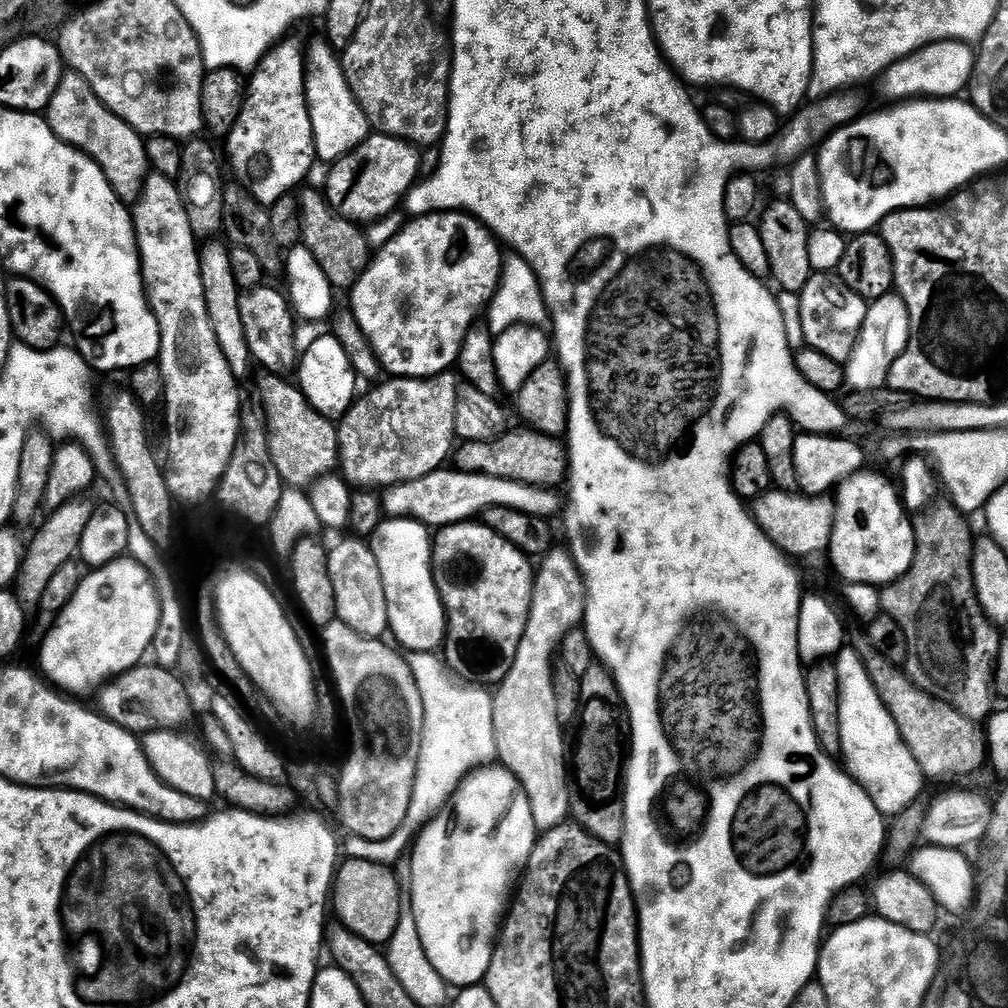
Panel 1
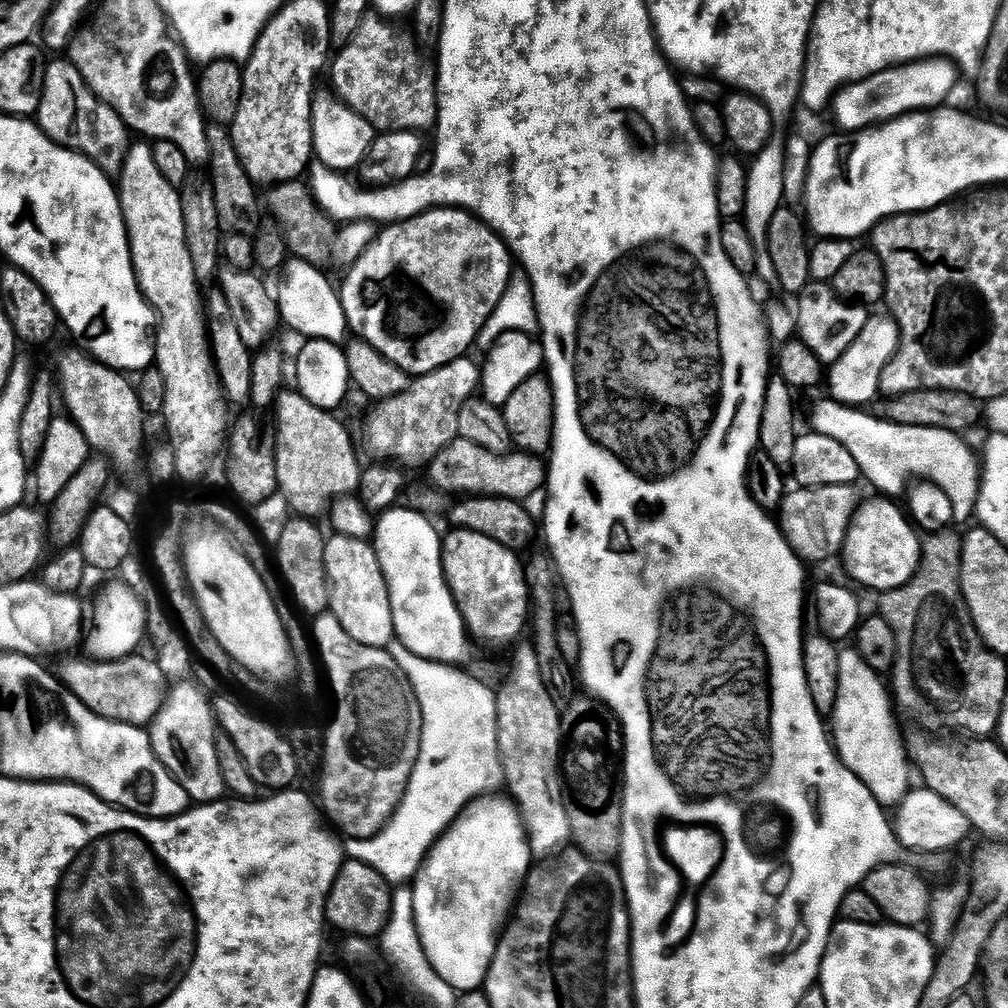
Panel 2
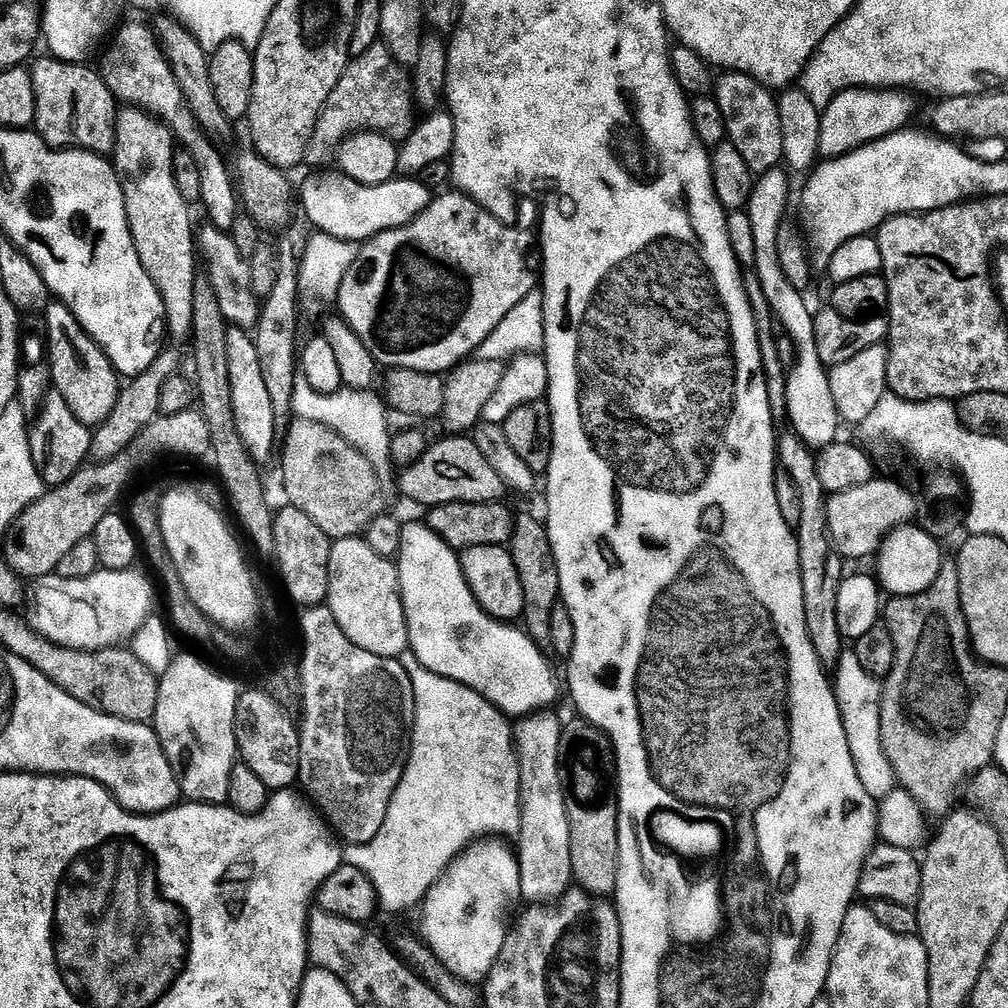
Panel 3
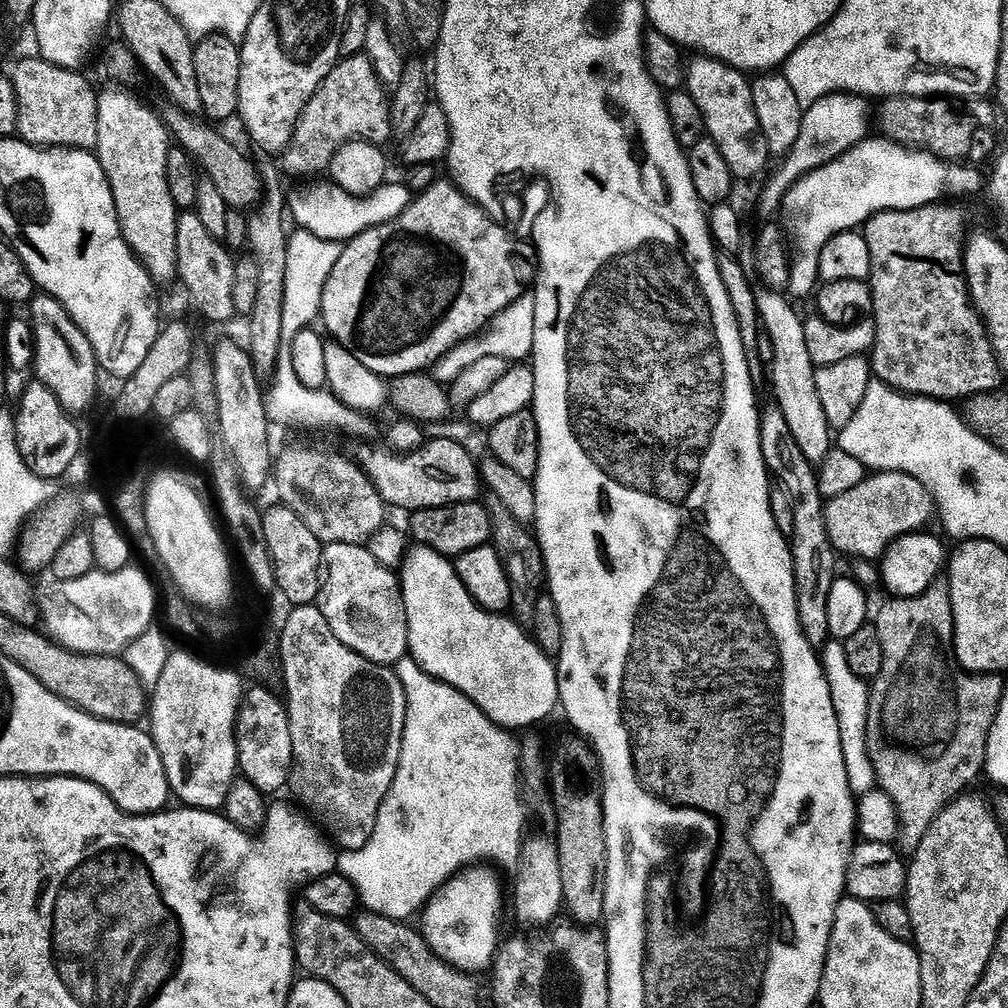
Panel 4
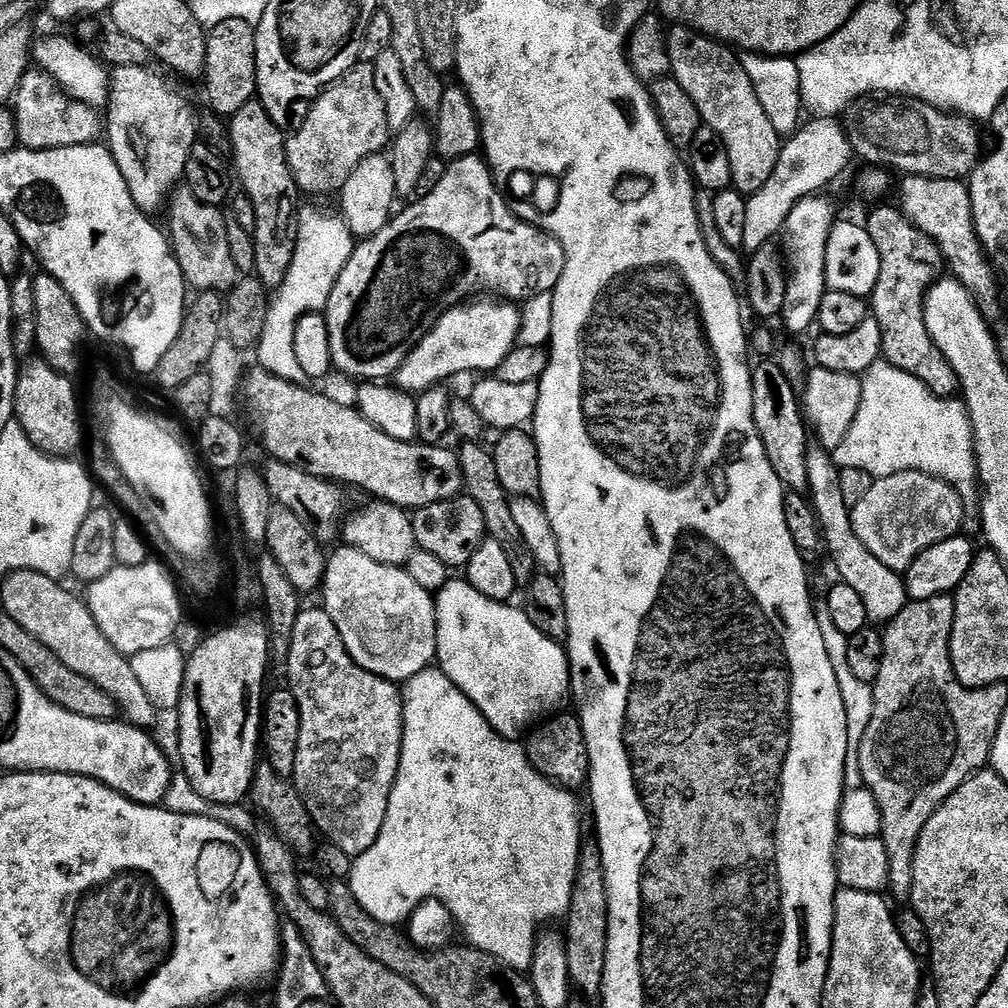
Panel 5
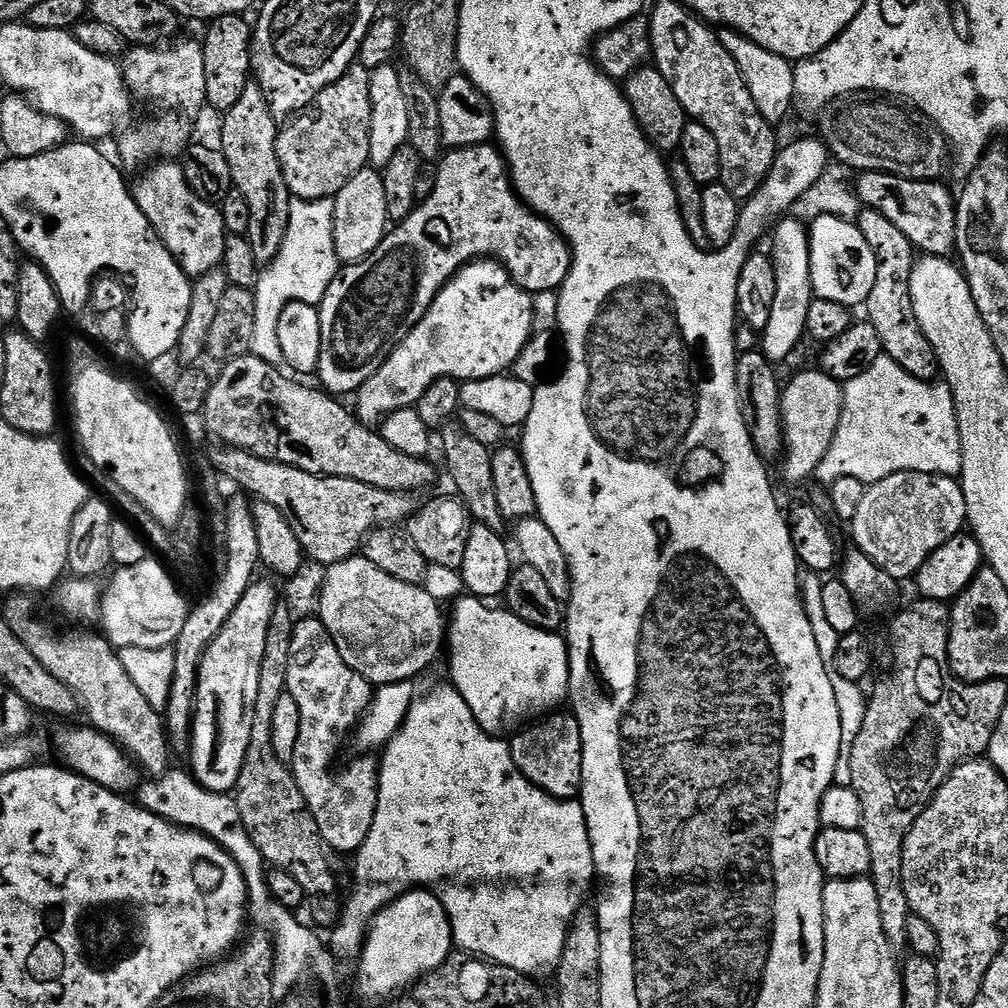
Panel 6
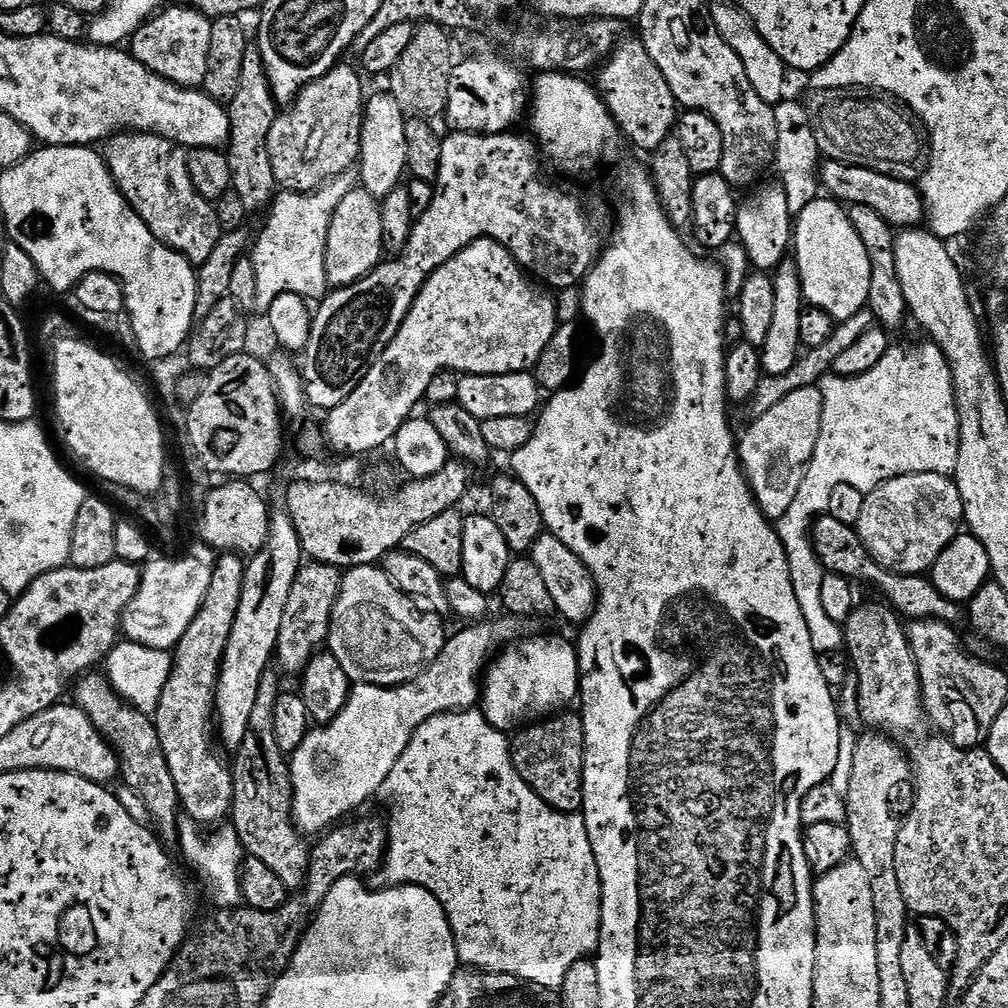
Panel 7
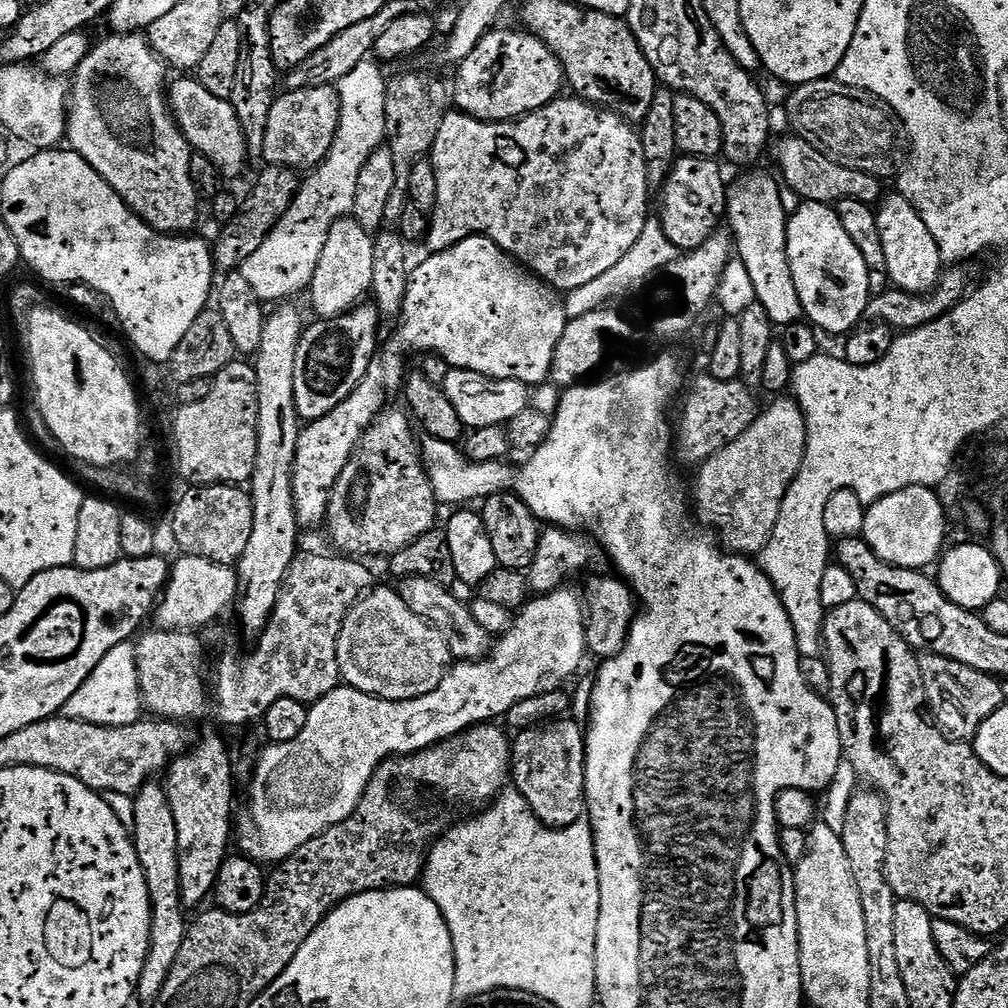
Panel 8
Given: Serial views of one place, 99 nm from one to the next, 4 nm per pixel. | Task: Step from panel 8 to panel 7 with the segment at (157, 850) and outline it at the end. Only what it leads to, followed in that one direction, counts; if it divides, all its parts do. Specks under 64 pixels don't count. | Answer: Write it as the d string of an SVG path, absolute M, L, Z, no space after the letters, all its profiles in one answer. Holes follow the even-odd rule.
M96 674L85 675L75 685L75 703L87 714L90 722L100 731L100 735L116 749L116 754L120 757L122 780L128 783L125 784L127 791L142 798L149 817L154 822L156 819L155 827L159 835L165 841L175 841L178 836L176 810L179 811L180 799L174 786L174 778L170 778L170 766L166 766L166 754L162 754L162 746L158 742L153 717L121 700L120 695L113 690L103 675L92 675Z

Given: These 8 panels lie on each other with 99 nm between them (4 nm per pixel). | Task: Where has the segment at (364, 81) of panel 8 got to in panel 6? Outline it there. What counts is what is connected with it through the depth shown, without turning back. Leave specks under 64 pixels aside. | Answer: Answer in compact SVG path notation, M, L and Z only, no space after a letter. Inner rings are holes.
M293 199L286 208L288 228L285 230L284 241L267 267L261 271L260 280L256 283L254 289L256 294L256 333L252 339L251 355L262 358L267 364L275 364L277 366L284 364L282 346L278 340L278 326L280 325L280 319L286 310L286 306L294 302L319 305L320 301L324 299L326 290L341 271L342 262L336 257L336 247L334 246L335 209L335 203L331 199Z

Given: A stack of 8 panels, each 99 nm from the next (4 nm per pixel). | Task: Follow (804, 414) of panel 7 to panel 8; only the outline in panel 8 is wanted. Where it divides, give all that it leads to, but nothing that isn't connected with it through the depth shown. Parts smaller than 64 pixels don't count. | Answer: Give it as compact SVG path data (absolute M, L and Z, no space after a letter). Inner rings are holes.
M776 398L768 409L757 415L755 422L734 442L730 442L718 454L699 465L696 476L696 508L704 516L716 519L715 531L723 547L732 554L759 554L764 551L769 534L778 522L782 510L782 498L794 482L806 454L806 418L795 399Z

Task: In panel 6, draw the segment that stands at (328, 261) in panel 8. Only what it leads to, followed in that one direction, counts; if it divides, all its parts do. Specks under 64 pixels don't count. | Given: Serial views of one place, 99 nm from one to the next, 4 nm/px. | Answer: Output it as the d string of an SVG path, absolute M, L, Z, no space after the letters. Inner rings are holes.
M363 168L334 197L334 246L336 257L345 265L364 260L382 243L390 228L386 208L386 190L383 175L376 168Z

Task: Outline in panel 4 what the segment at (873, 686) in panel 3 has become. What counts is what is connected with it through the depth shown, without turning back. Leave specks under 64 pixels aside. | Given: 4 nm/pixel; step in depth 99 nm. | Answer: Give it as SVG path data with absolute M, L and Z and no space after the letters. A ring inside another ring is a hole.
M828 642L822 648L824 673L828 676L836 713L840 716L840 737L842 752L846 762L848 781L857 797L866 795L877 787L876 771L868 753L868 706L870 703L869 685L850 668L850 658L846 656L843 643Z

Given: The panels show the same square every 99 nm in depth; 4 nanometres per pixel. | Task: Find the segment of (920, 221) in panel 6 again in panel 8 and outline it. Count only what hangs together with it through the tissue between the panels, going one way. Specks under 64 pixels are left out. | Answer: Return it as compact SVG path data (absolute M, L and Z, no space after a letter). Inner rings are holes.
M795 134L787 135L779 142L781 144L776 148L776 160L780 163L779 175L787 189L796 192L801 201L835 206L844 199L856 199L871 206L879 205L882 199L881 177L871 176L862 170L850 170L846 166L838 166L838 162L826 158L826 154L818 154L818 150L810 146L810 142L800 139Z

